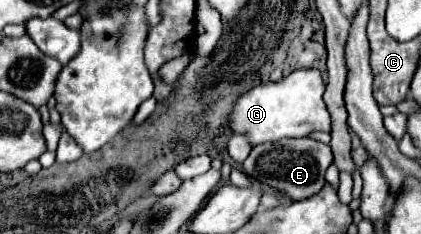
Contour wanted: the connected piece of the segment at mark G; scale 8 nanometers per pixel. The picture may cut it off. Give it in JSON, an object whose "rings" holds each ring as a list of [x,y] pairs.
{"rings":[[[315,68],[295,70],[279,82],[259,84],[233,102],[229,114],[231,134],[243,134],[251,146],[259,146],[265,142],[277,142],[281,138],[309,136],[313,130],[329,132],[331,120],[323,102],[323,92],[325,84],[321,80],[321,72]]]}

